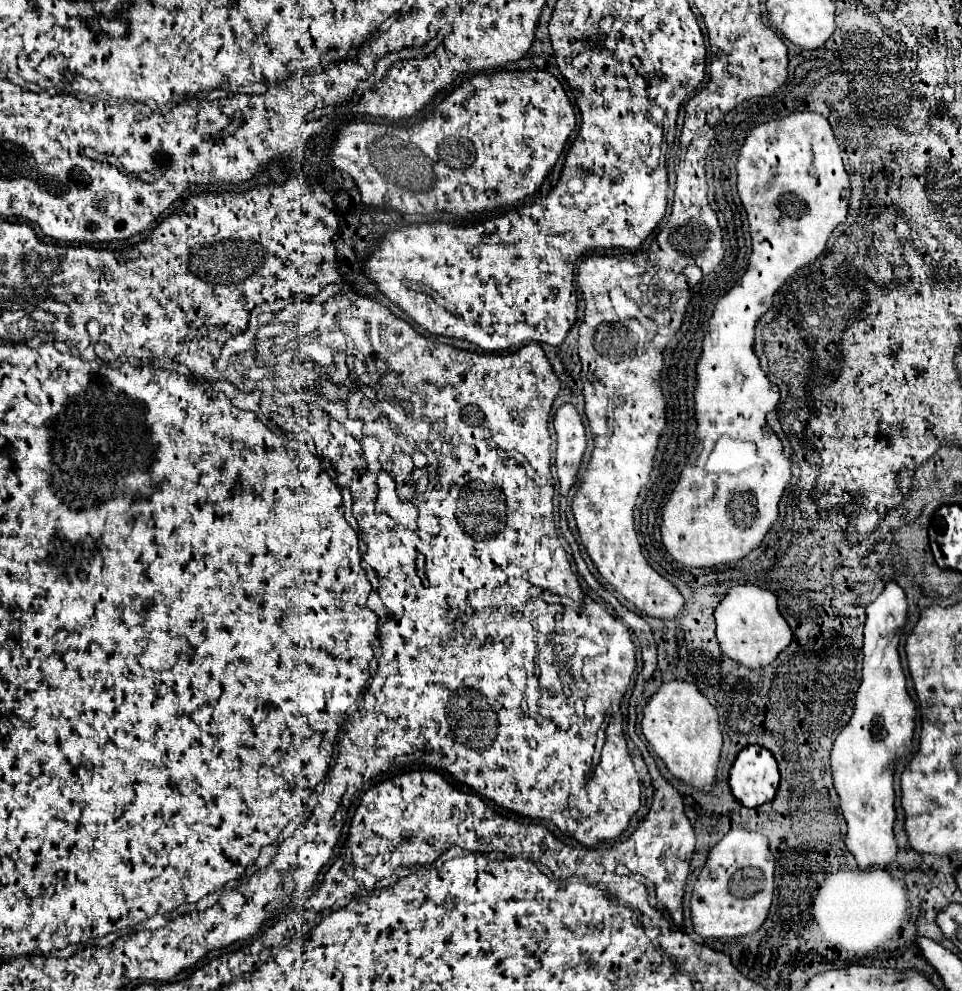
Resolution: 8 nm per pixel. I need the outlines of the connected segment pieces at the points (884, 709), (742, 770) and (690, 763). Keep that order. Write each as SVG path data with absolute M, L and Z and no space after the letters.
M889 582L885 590L867 606L867 622L865 622L865 642L863 642L863 676L861 686L855 696L855 710L849 724L839 732L831 750L831 772L833 784L839 794L839 808L847 820L847 850L855 856L861 870L869 870L873 866L889 866L897 858L897 842L893 824L897 818L895 810L895 788L893 788L893 770L897 758L911 752L911 738L915 730L915 702L907 694L905 674L899 660L899 634L907 622L907 596L903 588L895 582Z
M745 746L731 766L729 786L733 796L747 808L771 802L779 788L779 766L763 746Z
M681 680L665 682L645 704L641 730L675 778L693 788L703 788L715 782L723 736L719 730L717 710L695 684Z

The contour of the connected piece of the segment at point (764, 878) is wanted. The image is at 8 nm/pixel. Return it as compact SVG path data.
M741 828L725 834L723 840L711 848L707 864L701 870L701 876L697 878L693 888L691 916L693 916L695 932L703 938L737 938L737 936L747 936L757 932L765 922L773 902L773 892L775 892L773 872L775 872L775 860L769 850L769 838L765 838L759 832L749 832Z

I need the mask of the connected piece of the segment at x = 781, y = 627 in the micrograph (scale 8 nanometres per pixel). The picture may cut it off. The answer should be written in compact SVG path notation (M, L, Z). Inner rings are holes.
M753 584L733 586L717 606L715 620L719 646L727 646L727 656L747 668L769 666L793 640L793 630L781 616L775 594Z

